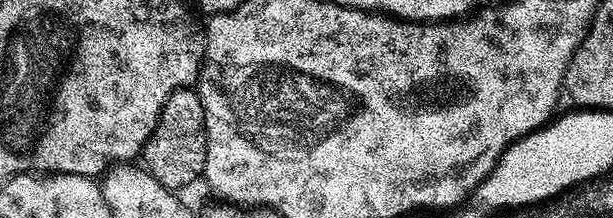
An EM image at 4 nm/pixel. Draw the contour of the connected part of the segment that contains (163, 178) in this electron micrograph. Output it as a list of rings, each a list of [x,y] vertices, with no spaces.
[[[181,88],[168,98],[161,111],[158,130],[145,144],[145,169],[165,188],[172,191],[191,184],[205,172],[206,125],[202,101],[192,88]]]

